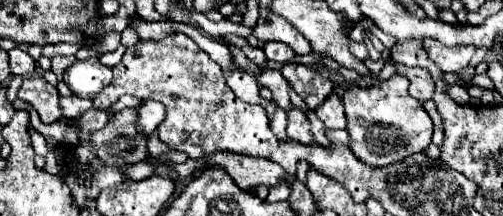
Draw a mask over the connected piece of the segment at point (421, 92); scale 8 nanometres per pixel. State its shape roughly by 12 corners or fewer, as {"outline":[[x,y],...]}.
{"outline":[[397,65],[411,81],[409,93],[419,103],[433,97],[435,81],[421,67]]}

